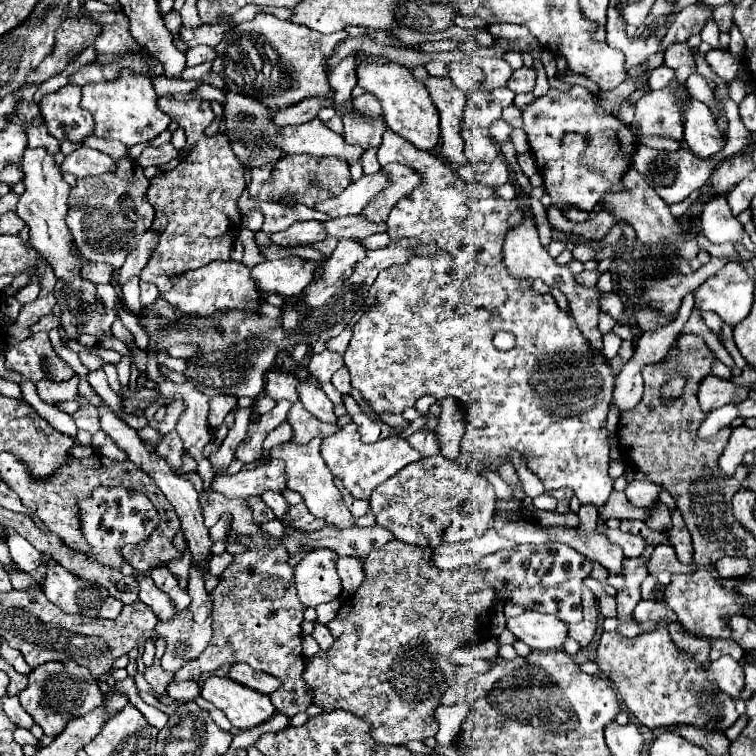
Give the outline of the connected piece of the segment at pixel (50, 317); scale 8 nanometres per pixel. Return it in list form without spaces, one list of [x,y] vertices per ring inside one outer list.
[[[47,314],[41,318],[41,322],[37,322],[35,326],[31,326],[31,332],[49,332],[53,328],[59,328],[59,318],[55,314]]]

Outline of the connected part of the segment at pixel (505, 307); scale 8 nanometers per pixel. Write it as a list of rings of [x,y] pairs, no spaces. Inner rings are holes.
[[[387,130],[387,134],[383,136],[383,144],[377,150],[377,160],[379,160],[381,166],[385,166],[389,162],[399,162],[403,166],[413,168],[421,176],[421,184],[415,190],[411,190],[407,196],[403,196],[395,204],[395,208],[391,210],[391,214],[387,218],[387,234],[391,236],[391,242],[399,242],[401,238],[409,238],[409,240],[415,240],[415,244],[421,244],[421,246],[425,246],[425,244],[439,246],[439,254],[435,254],[431,258],[411,256],[405,264],[389,266],[385,272],[379,274],[379,278],[375,280],[375,284],[371,286],[369,296],[367,296],[367,300],[375,300],[375,306],[359,318],[359,322],[353,328],[353,338],[349,342],[349,348],[343,354],[345,366],[351,372],[351,386],[355,390],[359,390],[361,396],[365,400],[369,400],[371,408],[379,414],[381,412],[401,414],[407,406],[413,406],[425,394],[433,394],[437,398],[453,396],[463,404],[463,408],[467,412],[467,416],[465,416],[465,434],[463,434],[463,440],[461,440],[461,454],[455,458],[455,462],[459,462],[459,466],[467,466],[467,470],[475,470],[479,474],[497,472],[501,460],[511,462],[509,450],[515,448],[521,454],[527,468],[543,482],[543,486],[547,490],[557,490],[557,488],[563,488],[563,486],[571,486],[575,490],[575,496],[581,502],[593,502],[597,508],[601,508],[603,502],[607,500],[607,496],[613,490],[613,480],[607,474],[607,470],[609,470],[609,444],[607,444],[605,424],[607,424],[607,412],[609,412],[609,404],[611,404],[617,374],[609,366],[603,352],[595,354],[595,350],[591,350],[591,344],[587,342],[587,338],[583,338],[583,332],[575,326],[575,320],[571,318],[571,314],[567,310],[559,308],[551,294],[537,294],[533,290],[533,280],[531,278],[511,278],[511,274],[507,274],[507,268],[503,266],[503,238],[505,238],[507,230],[511,230],[511,226],[515,226],[515,222],[523,220],[523,210],[527,210],[527,214],[531,214],[529,200],[525,196],[517,196],[515,200],[503,200],[489,186],[463,182],[447,164],[443,164],[441,160],[437,160],[429,152],[423,152],[423,150],[415,148],[411,142],[403,140],[401,136],[397,136],[391,130]],[[497,330],[507,330],[515,336],[515,346],[511,350],[497,350],[493,346],[493,336],[495,336]]]

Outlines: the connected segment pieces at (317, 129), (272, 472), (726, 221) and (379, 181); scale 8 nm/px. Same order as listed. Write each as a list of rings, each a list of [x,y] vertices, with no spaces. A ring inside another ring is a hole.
[[[311,120],[299,126],[285,126],[273,140],[275,148],[281,148],[283,154],[311,154],[311,156],[335,156],[345,162],[355,162],[361,158],[363,150],[351,146],[343,136],[335,134],[321,120]]]
[[[269,460],[267,464],[239,472],[235,476],[217,474],[213,478],[213,490],[227,498],[247,498],[247,496],[261,496],[267,490],[283,492],[287,490],[287,478],[283,460]]]
[[[723,196],[711,197],[703,206],[701,230],[711,242],[735,242],[744,234],[743,225],[731,214]],[[719,202],[719,204],[717,204]]]
[[[381,172],[363,176],[357,182],[351,182],[339,196],[329,198],[327,202],[319,202],[313,210],[329,214],[331,218],[361,214],[361,210],[367,206],[367,202],[373,196],[377,196],[389,184],[391,184],[389,178],[385,174],[381,174]]]

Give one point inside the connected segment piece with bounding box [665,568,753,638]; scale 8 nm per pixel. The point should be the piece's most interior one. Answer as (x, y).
(700, 602)

